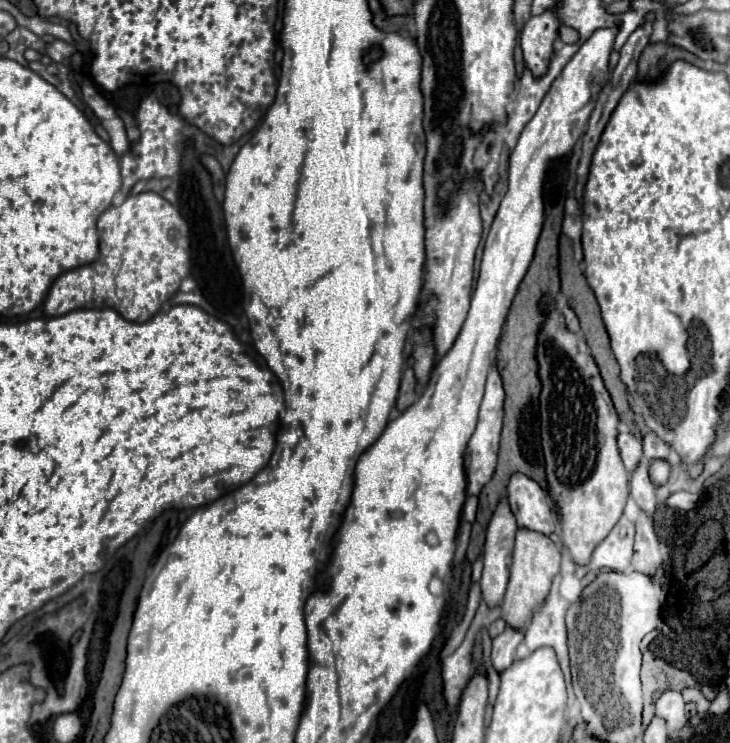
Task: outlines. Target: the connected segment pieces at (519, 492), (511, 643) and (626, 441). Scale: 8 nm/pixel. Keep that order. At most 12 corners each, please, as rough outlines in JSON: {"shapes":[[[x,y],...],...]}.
{"shapes":[[[514,474],[508,506],[518,528],[550,536],[556,518],[548,496]],[[506,628],[492,640],[492,668],[502,674],[516,656],[522,630]],[[618,434],[618,446],[628,472],[642,462],[642,442]]]}

